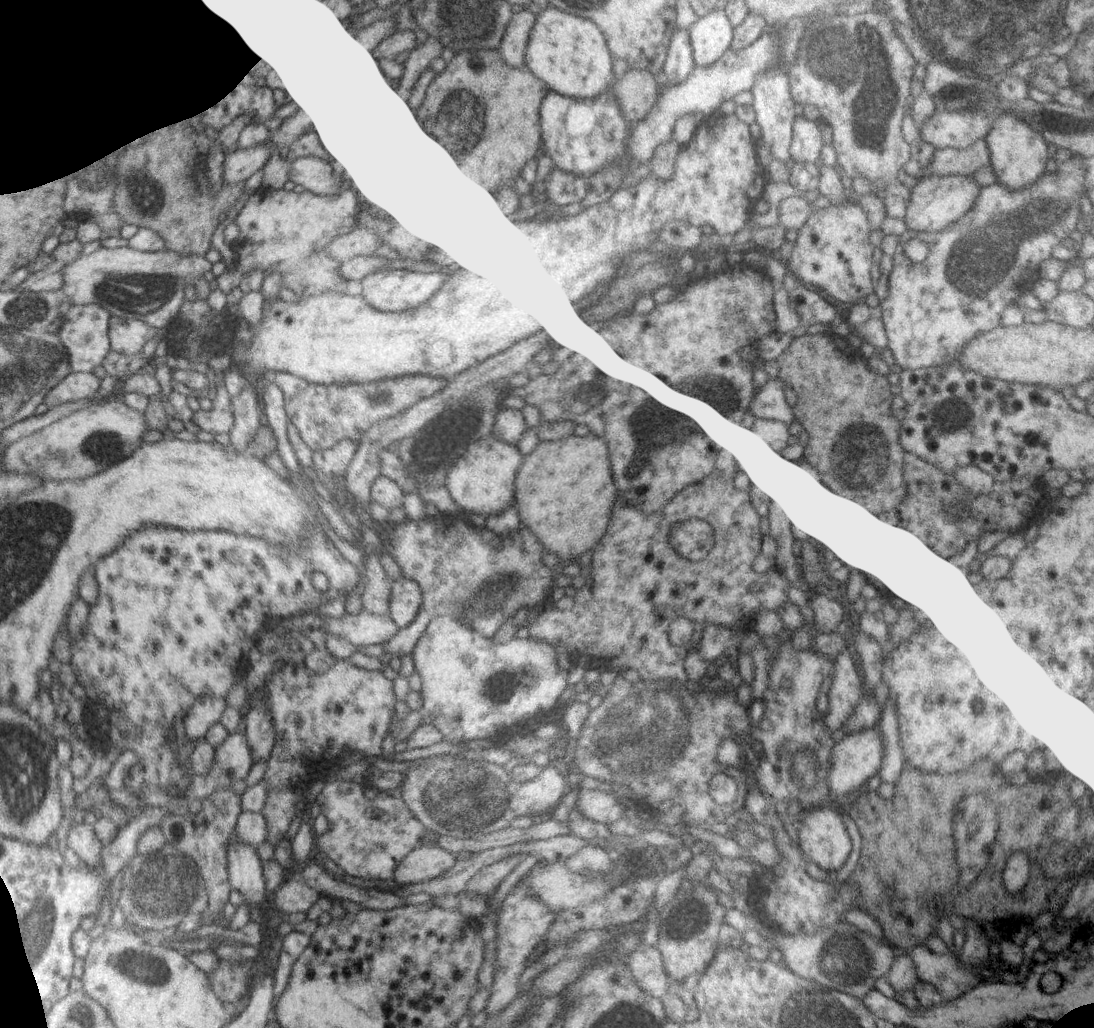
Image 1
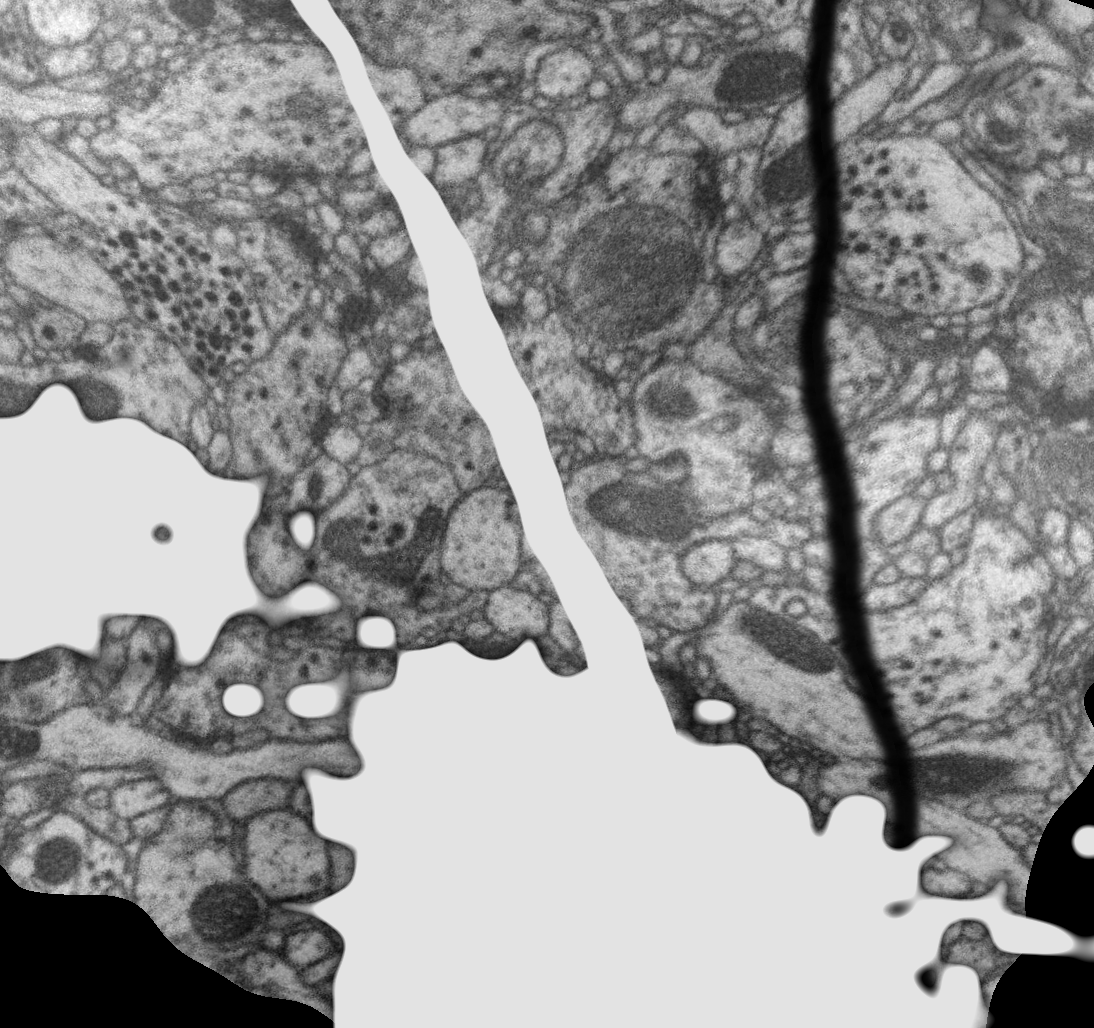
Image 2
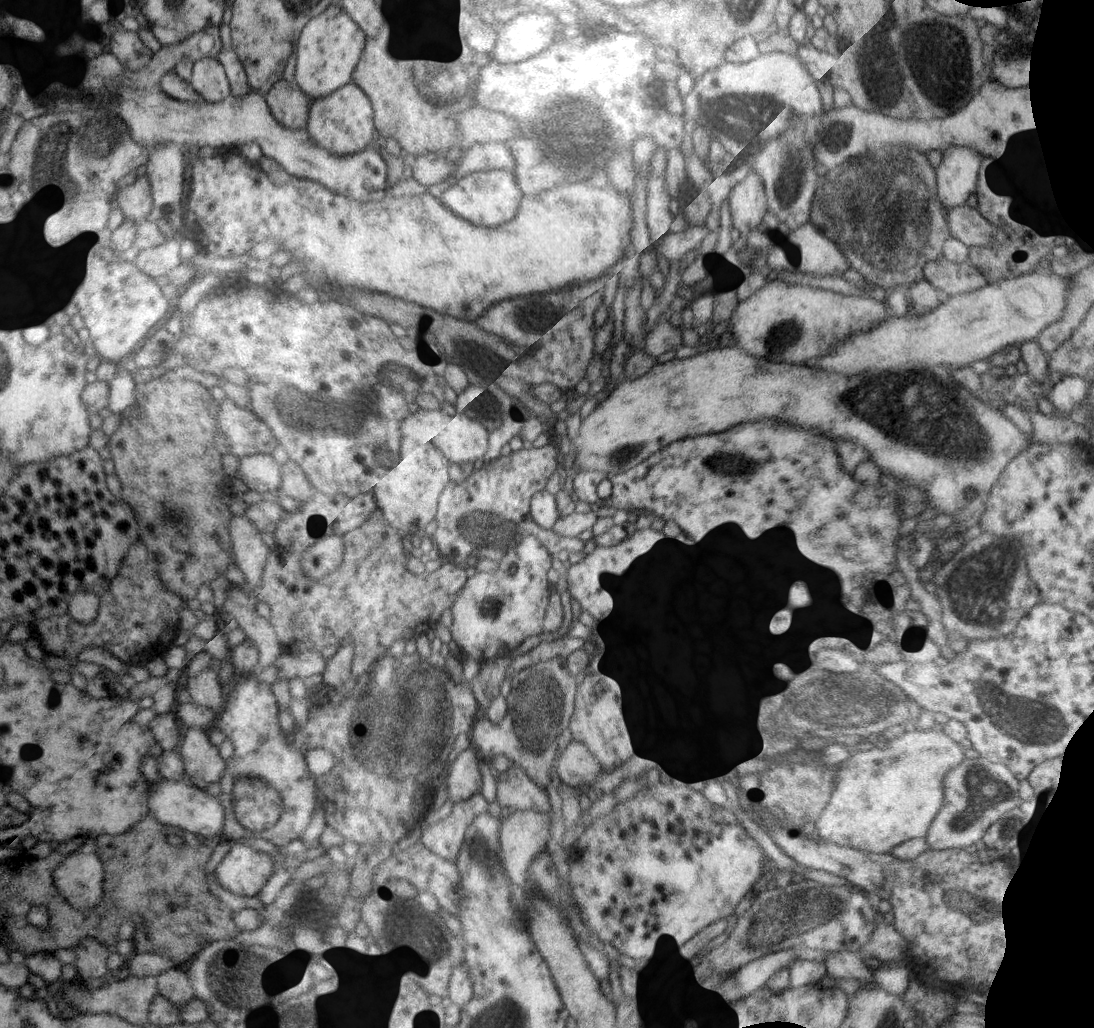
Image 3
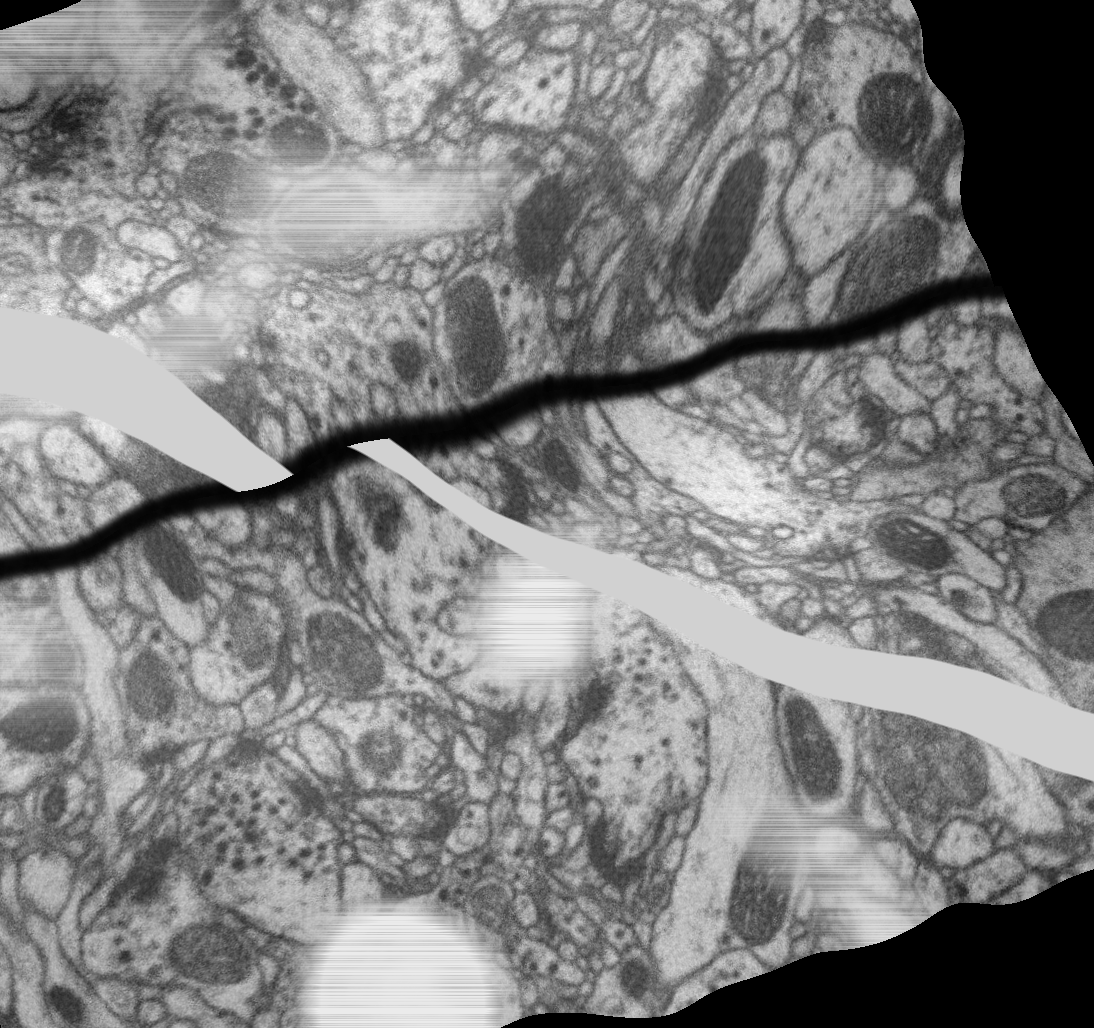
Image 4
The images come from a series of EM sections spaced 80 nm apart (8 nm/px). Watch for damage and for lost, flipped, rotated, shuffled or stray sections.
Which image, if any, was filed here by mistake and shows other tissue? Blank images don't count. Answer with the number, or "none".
none

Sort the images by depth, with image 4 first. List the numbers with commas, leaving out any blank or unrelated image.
4, 1, 3, 2

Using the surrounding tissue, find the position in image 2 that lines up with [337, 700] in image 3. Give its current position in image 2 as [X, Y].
[551, 270]

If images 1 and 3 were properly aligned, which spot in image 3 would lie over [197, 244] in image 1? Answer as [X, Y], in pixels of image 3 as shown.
[699, 71]

